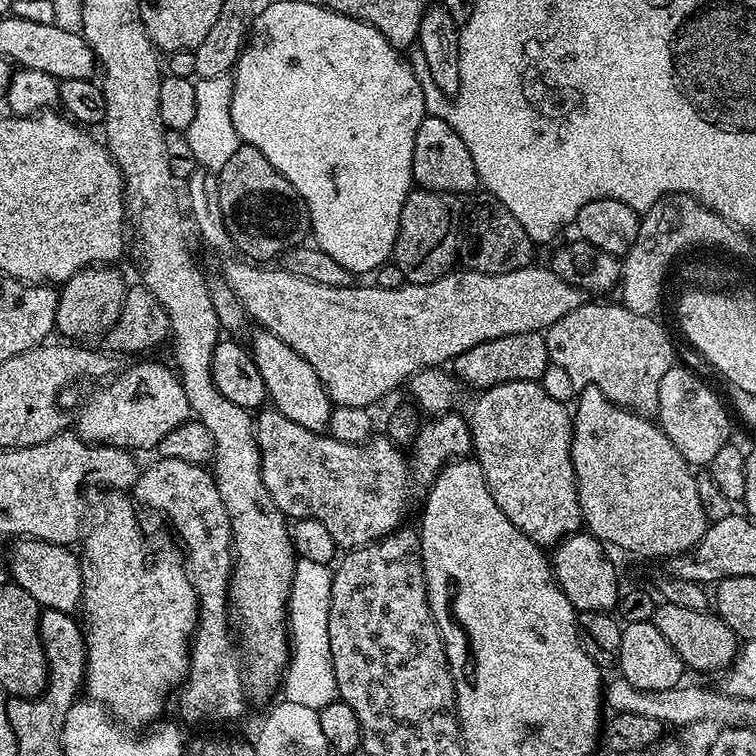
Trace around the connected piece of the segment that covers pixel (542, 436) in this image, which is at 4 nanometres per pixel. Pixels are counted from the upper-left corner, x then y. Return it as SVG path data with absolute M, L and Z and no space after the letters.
M535 380L506 382L493 388L483 389L472 404L470 427L472 452L484 471L494 502L514 522L530 542L542 550L555 549L560 541L581 531L582 517L576 493L576 475L572 465L572 416L563 403L556 401Z

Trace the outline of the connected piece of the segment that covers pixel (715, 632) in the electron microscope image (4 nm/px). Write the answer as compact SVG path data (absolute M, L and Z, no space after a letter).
M663 601L654 609L652 623L664 638L670 642L674 650L682 658L685 669L696 672L723 673L736 658L738 638L722 622L720 617L711 611L684 609L682 606Z

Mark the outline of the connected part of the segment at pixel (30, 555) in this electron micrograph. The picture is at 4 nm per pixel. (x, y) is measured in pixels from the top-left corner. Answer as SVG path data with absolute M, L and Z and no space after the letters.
M31 538L17 539L12 546L11 579L22 590L26 590L30 598L40 603L41 609L62 610L72 614L81 607L84 598L84 583L80 569L81 557L77 553L75 556L71 547Z

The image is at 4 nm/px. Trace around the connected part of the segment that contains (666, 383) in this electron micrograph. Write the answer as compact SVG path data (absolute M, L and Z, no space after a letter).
M674 366L666 370L658 390L658 402L658 423L688 464L706 466L722 446L730 443L728 412L723 402L690 369Z

